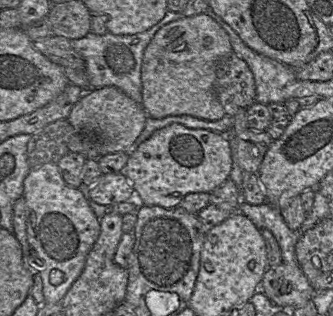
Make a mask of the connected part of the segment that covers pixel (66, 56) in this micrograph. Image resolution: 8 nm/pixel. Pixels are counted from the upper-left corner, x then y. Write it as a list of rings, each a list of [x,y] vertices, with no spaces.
[[[51,36],[34,40],[33,44],[51,62],[63,68],[70,84],[83,89],[96,89],[90,86],[85,61],[74,49],[70,39],[61,36]]]

